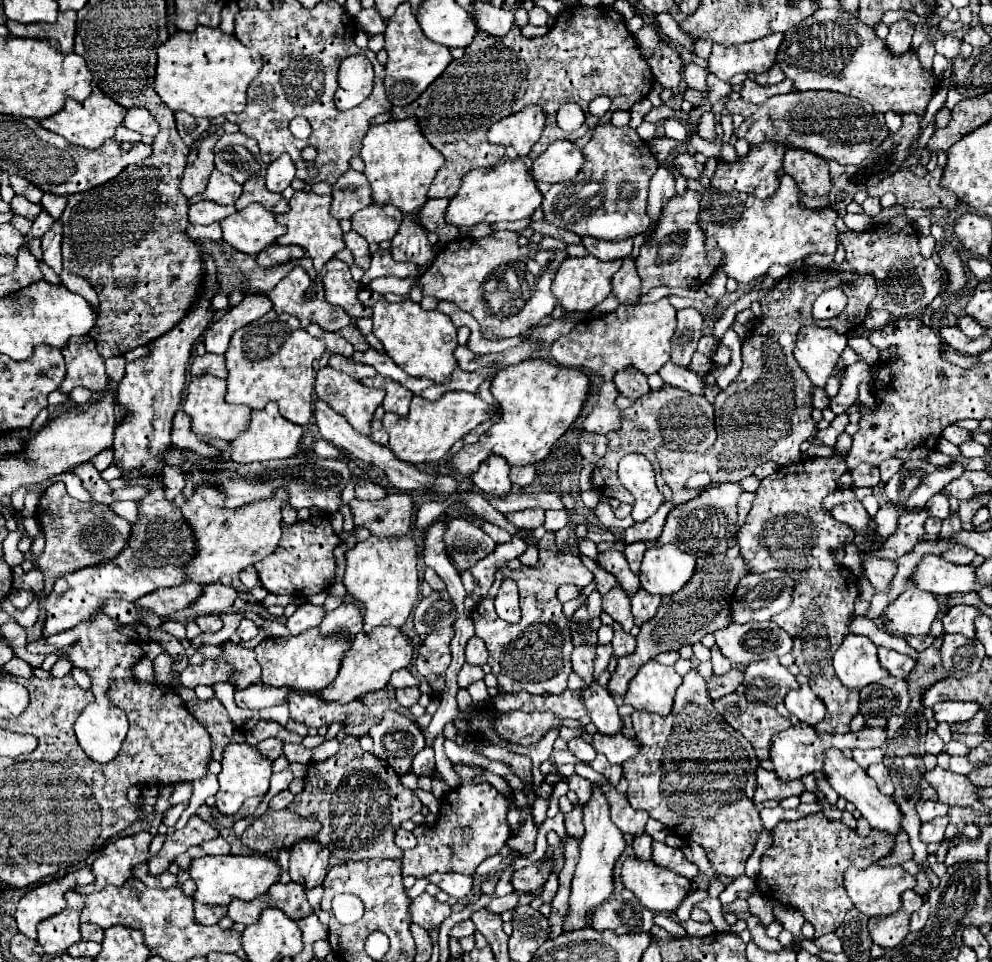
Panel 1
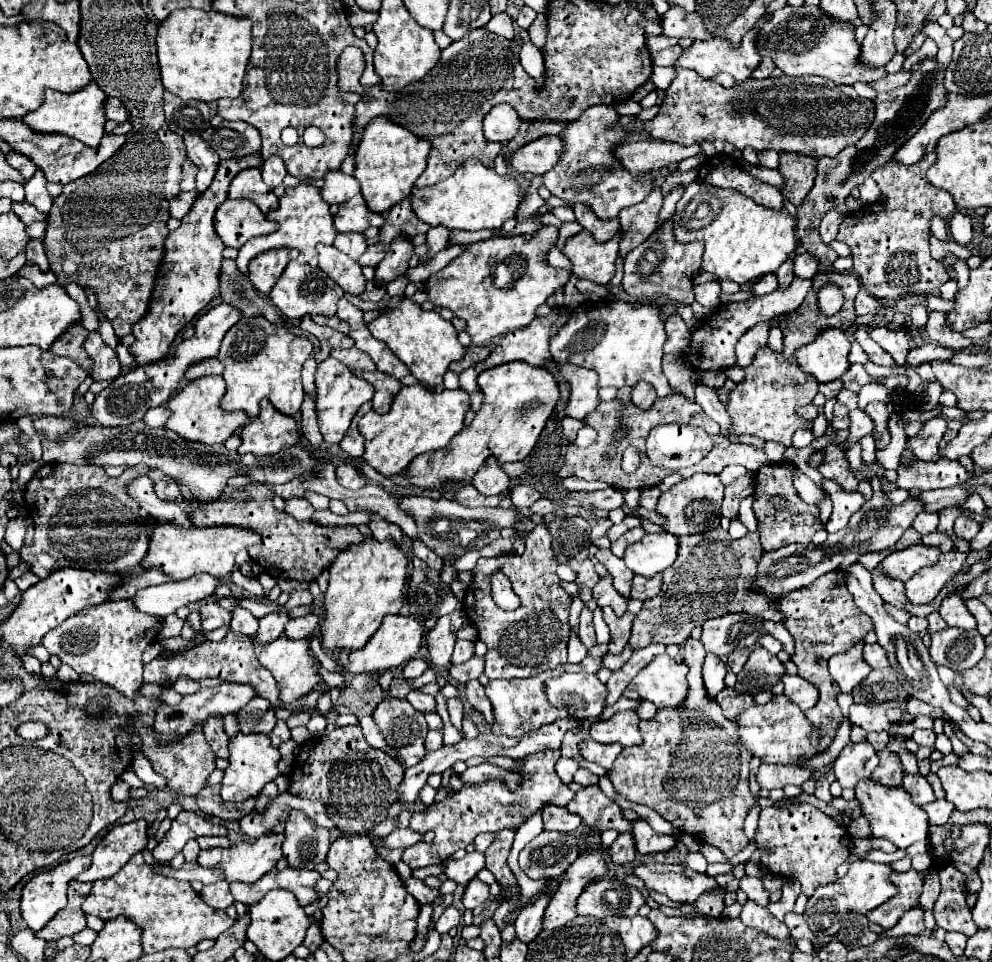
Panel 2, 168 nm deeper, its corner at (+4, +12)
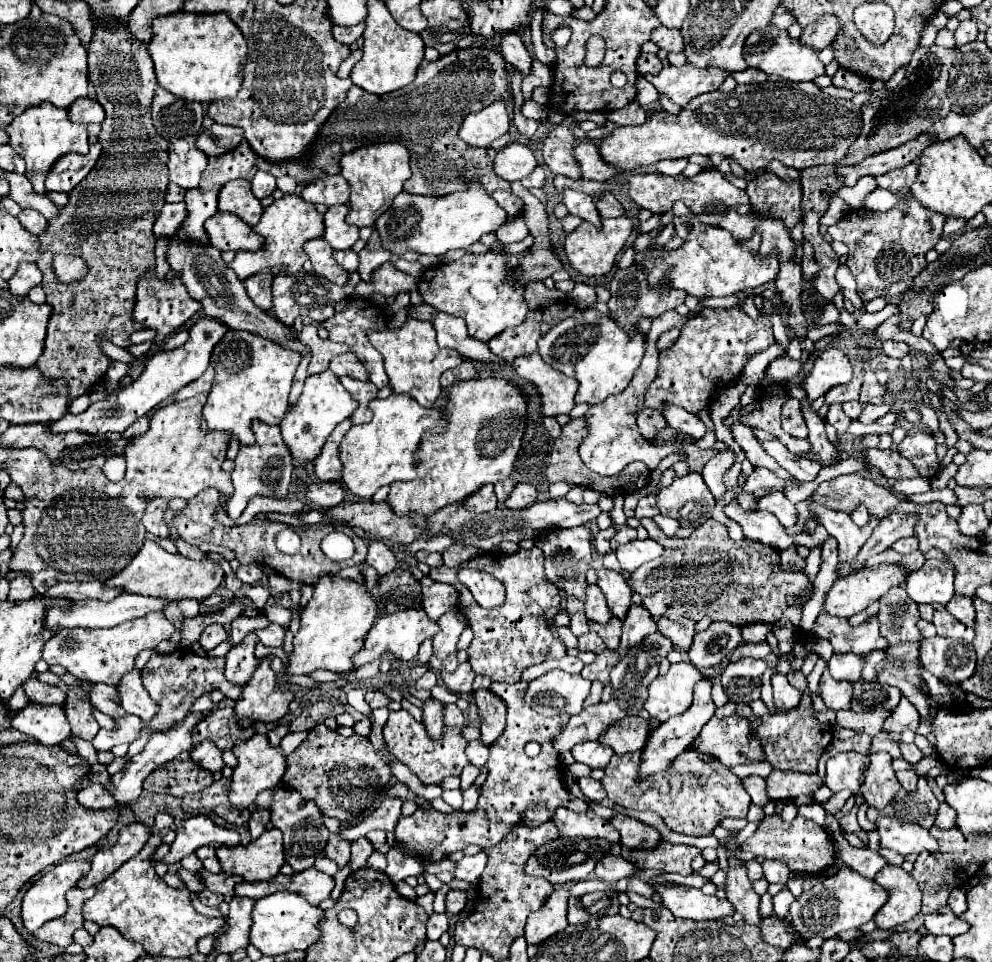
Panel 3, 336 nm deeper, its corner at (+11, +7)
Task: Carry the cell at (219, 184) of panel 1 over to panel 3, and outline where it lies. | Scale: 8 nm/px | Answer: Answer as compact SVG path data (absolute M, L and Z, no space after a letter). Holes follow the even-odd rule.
M201 127L195 135L187 135L181 139L169 141L169 181L179 185L181 189L193 189L199 185L203 169L207 167L207 155L197 149L195 141L205 129Z

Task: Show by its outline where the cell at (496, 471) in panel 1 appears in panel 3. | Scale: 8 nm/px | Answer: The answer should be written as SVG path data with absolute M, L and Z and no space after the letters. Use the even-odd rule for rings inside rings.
M483 485L477 493L473 493L467 501L465 501L465 509L471 513L487 513L491 509L497 507L497 497L493 491L493 485Z

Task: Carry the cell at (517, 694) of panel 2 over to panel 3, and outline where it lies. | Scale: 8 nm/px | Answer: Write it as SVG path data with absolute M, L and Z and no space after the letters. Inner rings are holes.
M521 681L513 685L491 685L491 691L507 703L507 727L503 735L491 745L489 777L487 783L480 787L477 809L471 813L455 811L451 815L439 813L435 809L417 809L411 817L401 817L395 827L395 835L409 847L409 855L417 857L423 863L433 863L443 857L449 857L455 851L465 849L467 845L479 845L481 849L493 847L503 841L503 837L511 833L515 825L535 827L547 823L553 819L557 807L567 807L573 811L589 809L585 801L573 797L571 791L563 785L563 763L553 747L553 739L565 729L570 716L559 714L545 717L535 713L529 705L523 703L525 689L527 683ZM529 741L537 741L541 745L541 753L535 759L527 757L523 751Z

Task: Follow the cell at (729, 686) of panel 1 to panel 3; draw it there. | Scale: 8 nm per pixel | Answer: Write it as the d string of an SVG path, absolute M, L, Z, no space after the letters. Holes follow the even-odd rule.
M761 641L761 643L743 643L739 645L739 649L735 649L733 653L733 661L741 659L741 657L767 657L771 653L771 647L767 641Z

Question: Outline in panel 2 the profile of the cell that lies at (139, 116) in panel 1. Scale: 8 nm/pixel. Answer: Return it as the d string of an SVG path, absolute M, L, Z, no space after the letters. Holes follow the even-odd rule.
M108 98L106 102L106 118L114 122L128 122L130 120L130 110L122 104L118 98Z

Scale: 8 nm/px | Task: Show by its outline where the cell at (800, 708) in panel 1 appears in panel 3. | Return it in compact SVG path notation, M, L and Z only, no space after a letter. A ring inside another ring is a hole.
M775 673L771 677L771 685L773 685L773 701L777 709L793 709L799 705L801 693L793 685L789 685L787 675Z

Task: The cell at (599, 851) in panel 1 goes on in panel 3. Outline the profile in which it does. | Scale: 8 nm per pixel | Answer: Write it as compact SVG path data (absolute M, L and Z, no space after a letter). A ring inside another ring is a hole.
M555 891L545 901L543 909L531 913L525 925L525 939L529 945L539 945L567 927L567 899L569 891Z

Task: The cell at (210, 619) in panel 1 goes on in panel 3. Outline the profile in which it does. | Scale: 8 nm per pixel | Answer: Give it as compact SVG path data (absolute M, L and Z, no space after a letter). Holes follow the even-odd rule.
M209 625L203 633L201 633L201 639L199 639L199 643L201 643L201 647L205 649L205 651L211 651L211 649L215 649L219 643L223 643L223 641L227 641L227 631L223 629L223 625Z

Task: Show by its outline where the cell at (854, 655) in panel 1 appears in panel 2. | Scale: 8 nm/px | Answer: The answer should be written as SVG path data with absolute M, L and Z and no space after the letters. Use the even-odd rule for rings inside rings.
M864 640L854 644L854 648L850 648L850 652L836 654L828 660L832 678L838 682L840 690L846 694L850 694L872 672L872 668L866 664L866 660L862 660L862 644L864 644Z

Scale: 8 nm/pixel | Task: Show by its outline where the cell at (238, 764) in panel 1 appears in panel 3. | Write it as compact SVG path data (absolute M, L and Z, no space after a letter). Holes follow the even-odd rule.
M255 733L251 739L247 741L237 741L235 749L233 749L239 765L233 771L231 777L231 787L229 787L229 801L237 807L237 809L245 809L251 807L255 797L265 791L265 789L273 789L281 783L281 777L287 769L287 759L283 755L283 749L279 747L271 747L267 741L267 735Z

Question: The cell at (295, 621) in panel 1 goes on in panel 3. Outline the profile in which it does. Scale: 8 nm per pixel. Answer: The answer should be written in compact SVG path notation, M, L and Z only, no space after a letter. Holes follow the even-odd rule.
M251 633L245 637L245 641L241 645L231 647L231 651L225 655L225 677L227 677L227 681L243 687L251 679L253 671L257 669L257 657L253 655L255 641L257 641L257 635Z

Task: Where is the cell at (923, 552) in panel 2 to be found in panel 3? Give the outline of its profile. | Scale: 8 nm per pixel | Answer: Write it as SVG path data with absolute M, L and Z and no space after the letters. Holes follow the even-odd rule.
M879 565L875 569L861 569L855 575L839 577L829 589L823 611L835 617L851 617L867 609L873 601L883 597L891 587L905 581L905 571L899 565Z

